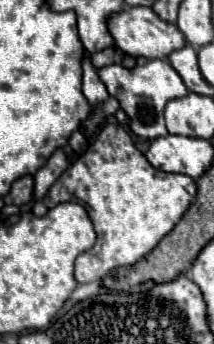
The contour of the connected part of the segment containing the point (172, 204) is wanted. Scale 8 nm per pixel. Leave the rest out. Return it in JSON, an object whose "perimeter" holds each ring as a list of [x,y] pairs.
{"perimeter":[[[106,124],[94,144],[54,182],[42,202],[32,212],[44,216],[60,202],[82,202],[98,234],[96,244],[76,258],[76,280],[98,282],[110,270],[132,266],[144,258],[186,214],[196,198],[196,182],[184,174],[168,174],[150,166],[146,156],[134,146],[122,124]]]}

